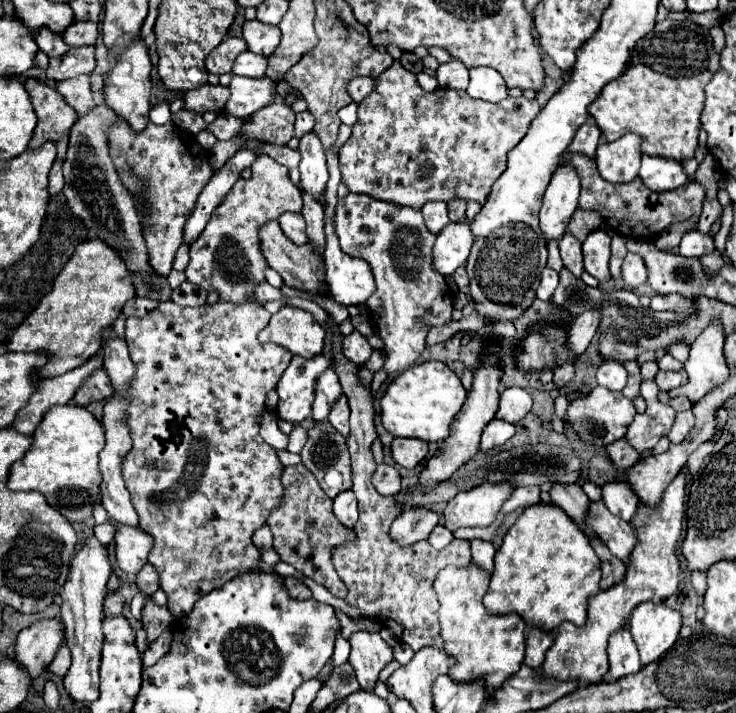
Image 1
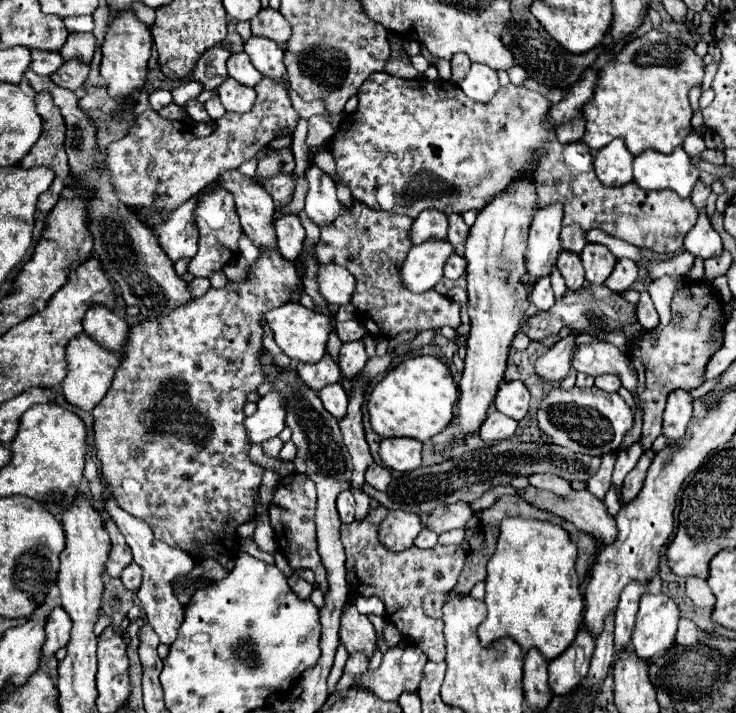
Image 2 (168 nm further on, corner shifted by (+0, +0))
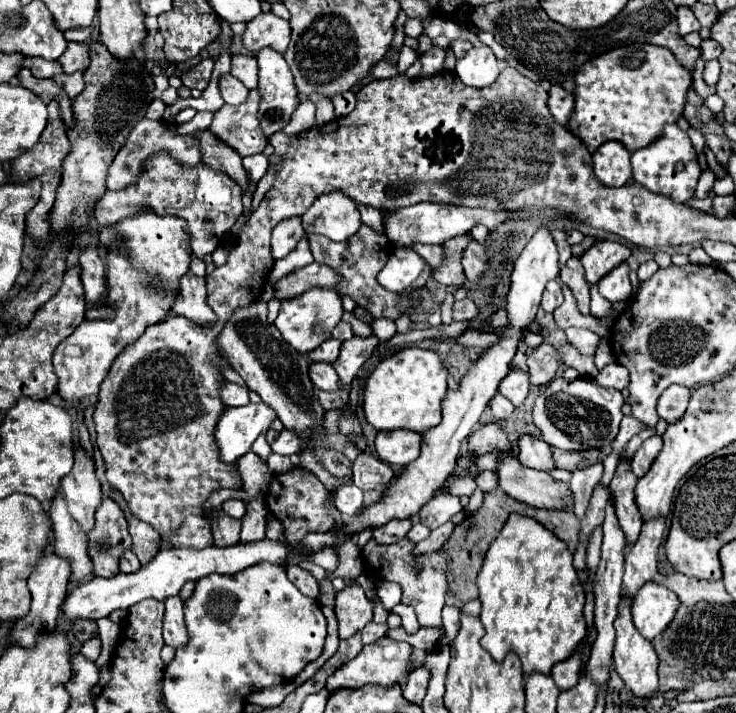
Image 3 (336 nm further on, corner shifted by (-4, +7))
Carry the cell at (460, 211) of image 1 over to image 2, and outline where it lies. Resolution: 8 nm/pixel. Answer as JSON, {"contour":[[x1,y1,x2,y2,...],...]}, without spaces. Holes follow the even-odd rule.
{"contour":[[451,214,449,216,449,236,447,236,447,240,455,248,455,254,459,254,459,256,463,256,467,234,469,234,469,228,463,222,463,218,459,214]]}

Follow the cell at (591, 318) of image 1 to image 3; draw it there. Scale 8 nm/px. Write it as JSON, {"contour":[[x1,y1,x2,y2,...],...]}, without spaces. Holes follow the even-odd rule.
{"contour":[[543,343,541,347,537,347,537,349,531,353,527,365,529,365,531,383,533,383,533,385,545,385,545,383,549,383,549,381,557,375,559,367,561,367,559,351,557,351,555,347]]}

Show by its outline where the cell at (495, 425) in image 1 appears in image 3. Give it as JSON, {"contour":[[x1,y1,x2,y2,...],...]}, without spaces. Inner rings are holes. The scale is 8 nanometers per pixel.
{"contour":[[497,393,497,395,489,401,489,407,491,407,491,413,493,413,493,417,495,417,497,421,505,421,505,419,509,419,509,417,513,415,513,411,515,411,513,403,507,401,501,393]]}

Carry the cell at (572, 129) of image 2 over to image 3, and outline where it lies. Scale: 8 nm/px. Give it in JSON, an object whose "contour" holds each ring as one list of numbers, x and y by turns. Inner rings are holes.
{"contour":[[553,85,549,89,549,101,547,101,547,105,549,105,549,111,555,117,555,121,559,125,567,125,573,109,575,109,575,99,573,99,573,93,565,91,559,85]]}

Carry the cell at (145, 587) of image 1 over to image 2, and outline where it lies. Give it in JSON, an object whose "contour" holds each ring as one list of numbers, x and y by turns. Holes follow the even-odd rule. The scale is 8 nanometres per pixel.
{"contour":[[135,562,129,564,127,570,121,572,121,582,125,584,125,588,129,588,129,590,135,592,139,588,139,584,141,584,141,568]]}

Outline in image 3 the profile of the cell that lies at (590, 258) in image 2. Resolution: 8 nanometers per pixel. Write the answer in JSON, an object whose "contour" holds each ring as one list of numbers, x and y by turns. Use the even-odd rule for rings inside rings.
{"contour":[[595,241,583,255,581,263,585,267,585,279,597,283,603,275,615,269,619,263,627,261,631,251,617,241]]}

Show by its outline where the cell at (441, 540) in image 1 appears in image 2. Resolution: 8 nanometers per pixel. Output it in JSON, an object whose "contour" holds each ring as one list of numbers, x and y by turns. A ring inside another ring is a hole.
{"contour":[[423,528,421,532,419,532,419,536,415,538,415,546,417,548,433,548,435,544,437,544,437,534,433,532,433,530,427,530,427,528]]}

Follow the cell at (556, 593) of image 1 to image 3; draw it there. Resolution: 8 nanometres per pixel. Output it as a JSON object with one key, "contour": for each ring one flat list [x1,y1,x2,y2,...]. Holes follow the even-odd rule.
{"contour":[[513,513,507,519,499,537,489,545,477,585,479,599,483,603,481,623,485,627,481,647,487,649,495,661,503,661,507,651,515,651,521,657,525,675,533,671,549,673,551,665,567,659,587,635,583,617,583,585,577,569,573,567,573,555,559,537,531,517]]}

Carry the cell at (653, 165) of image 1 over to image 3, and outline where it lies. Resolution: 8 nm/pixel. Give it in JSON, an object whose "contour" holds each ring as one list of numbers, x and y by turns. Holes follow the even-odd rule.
{"contour":[[667,125,663,131,663,137,659,137,657,141,653,141,647,147,635,151,631,155,631,165,633,165,633,179,637,183,651,189,653,193,669,193,669,197,679,203,685,203,693,197,695,185,701,175,697,151,693,149,687,133,681,131,677,125]]}

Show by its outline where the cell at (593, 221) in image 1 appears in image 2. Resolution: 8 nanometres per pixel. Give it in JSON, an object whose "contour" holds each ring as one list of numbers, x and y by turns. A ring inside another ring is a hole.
{"contour":[[577,224,565,226,561,230,559,238,561,238,561,250,567,250,567,252,579,254,583,250,583,246,585,246,585,232]]}

